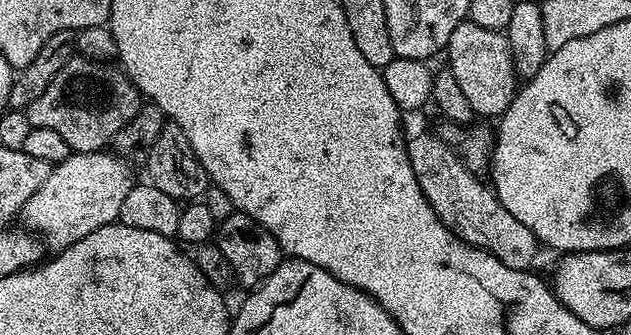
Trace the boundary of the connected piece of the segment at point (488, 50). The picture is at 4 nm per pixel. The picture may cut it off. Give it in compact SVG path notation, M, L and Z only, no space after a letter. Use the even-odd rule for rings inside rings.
M470 21L459 23L449 37L445 48L446 66L465 93L465 98L472 106L474 114L498 117L515 100L517 76L511 50L504 32L485 29Z

